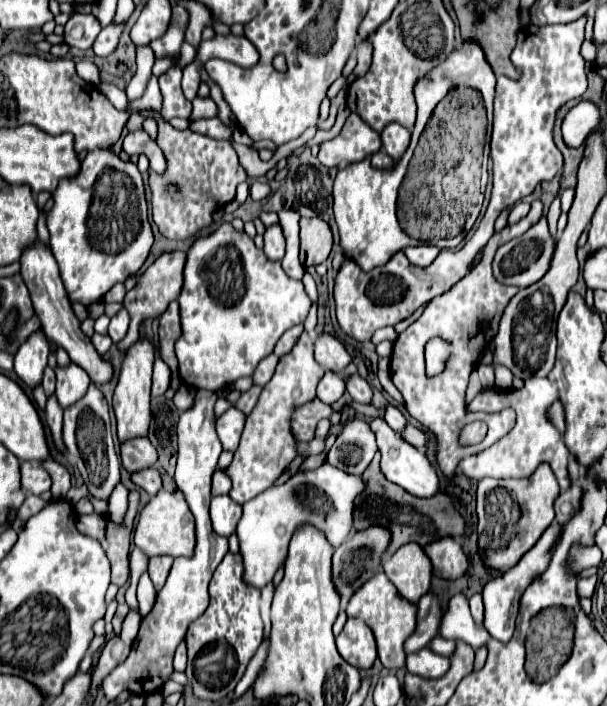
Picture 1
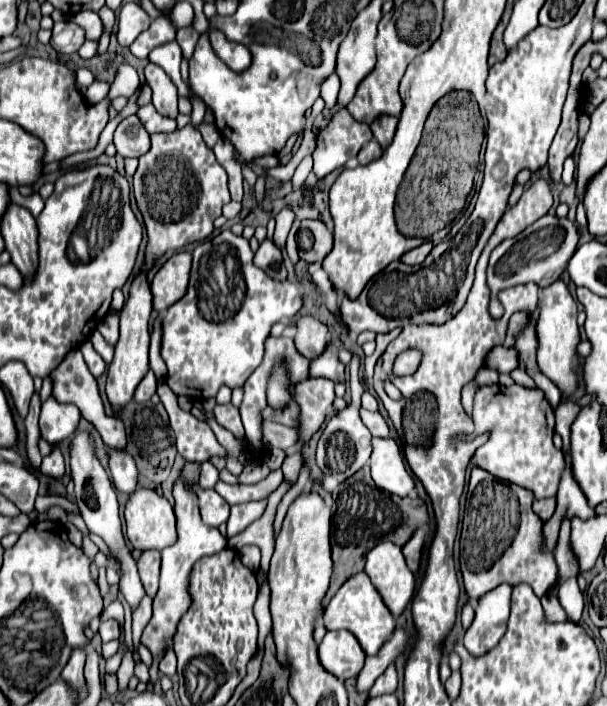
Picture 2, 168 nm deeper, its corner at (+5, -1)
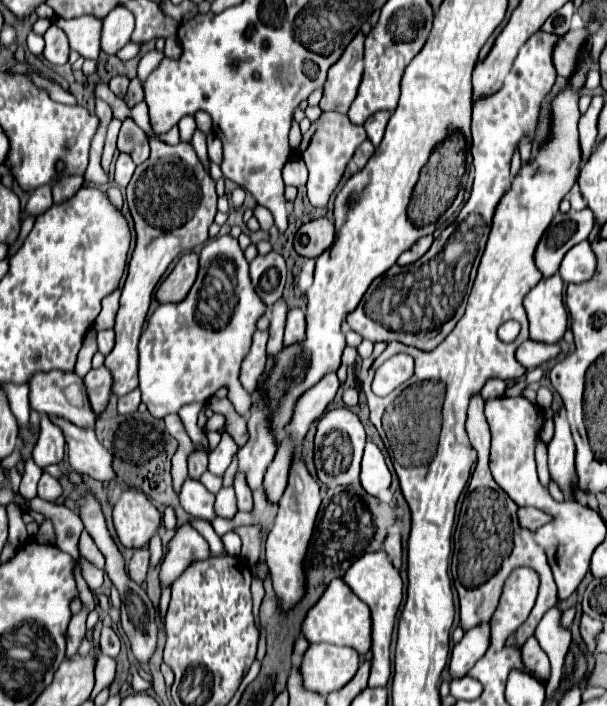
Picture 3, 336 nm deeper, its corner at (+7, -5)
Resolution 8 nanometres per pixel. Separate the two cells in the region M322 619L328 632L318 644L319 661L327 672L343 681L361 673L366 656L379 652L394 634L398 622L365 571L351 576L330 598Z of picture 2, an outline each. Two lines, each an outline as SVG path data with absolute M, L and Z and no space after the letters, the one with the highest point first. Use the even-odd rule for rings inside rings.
M365 571L351 576L330 598L322 619L328 631L352 632L366 656L375 656L379 652L394 634L398 622L398 618L393 616L393 613L387 608L383 597L380 597L377 588L371 583Z
M338 630L326 634L318 644L319 661L323 668L343 681L360 674L366 654L352 632Z

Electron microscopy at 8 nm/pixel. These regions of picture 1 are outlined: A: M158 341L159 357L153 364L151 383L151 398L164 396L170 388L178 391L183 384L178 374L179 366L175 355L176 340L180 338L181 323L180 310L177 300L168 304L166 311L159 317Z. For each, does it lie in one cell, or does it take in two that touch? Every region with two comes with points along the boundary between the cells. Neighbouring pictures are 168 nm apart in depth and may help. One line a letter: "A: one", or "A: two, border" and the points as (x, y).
A: two, border (159, 358), (169, 368), (169, 386)

